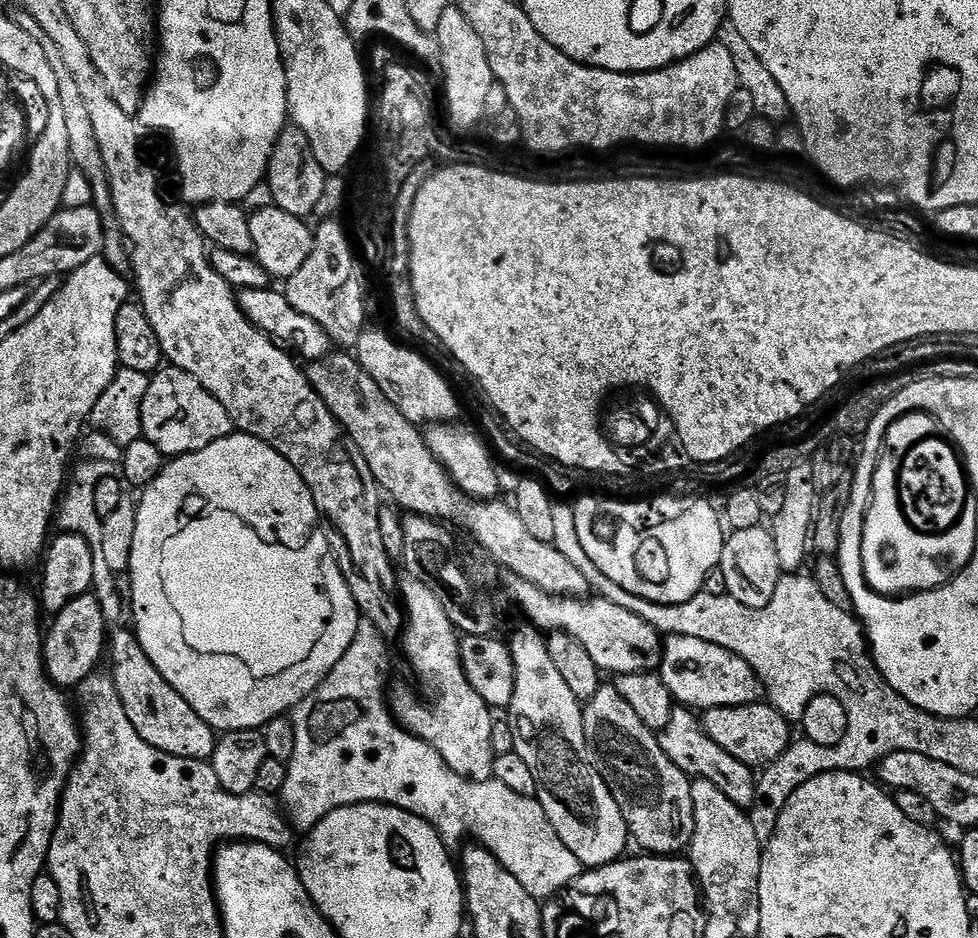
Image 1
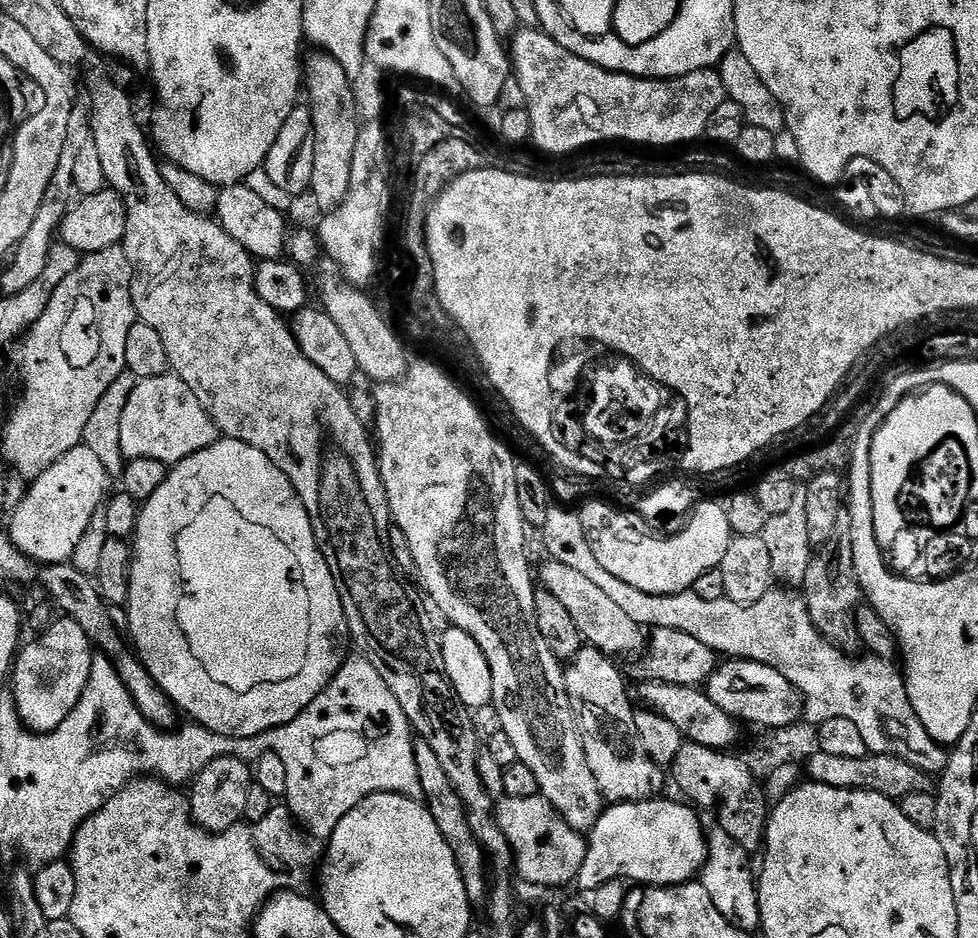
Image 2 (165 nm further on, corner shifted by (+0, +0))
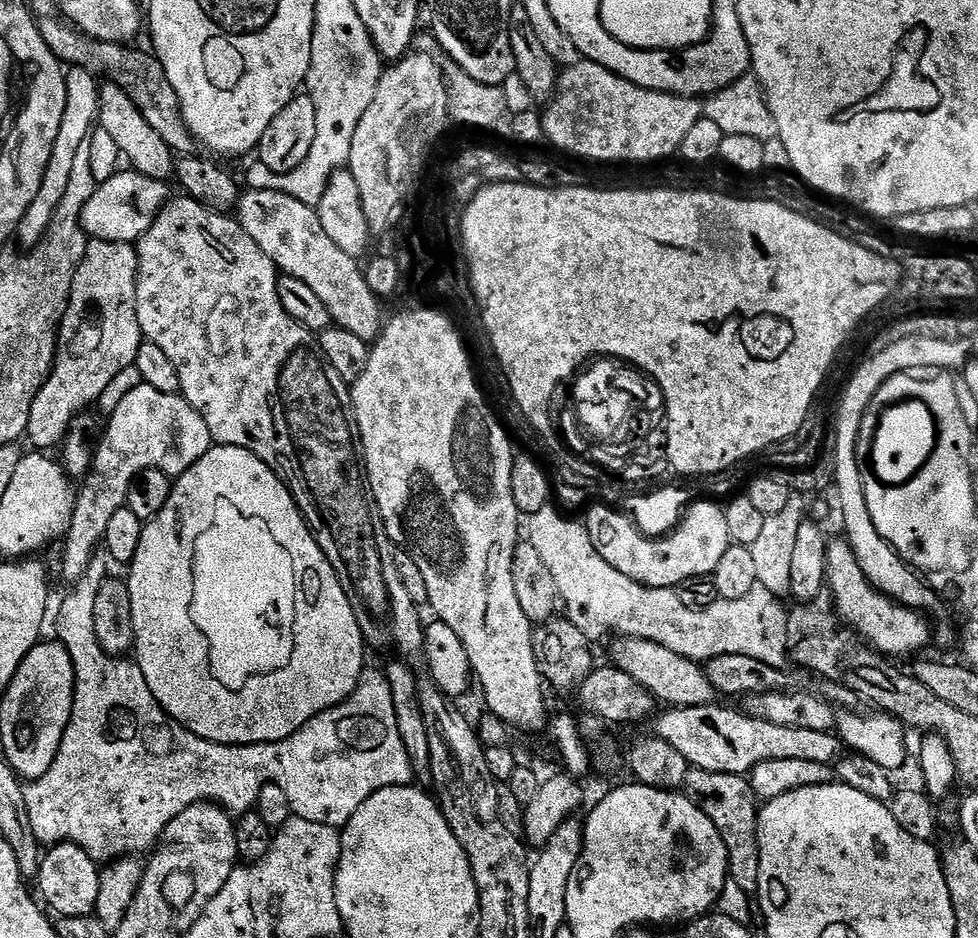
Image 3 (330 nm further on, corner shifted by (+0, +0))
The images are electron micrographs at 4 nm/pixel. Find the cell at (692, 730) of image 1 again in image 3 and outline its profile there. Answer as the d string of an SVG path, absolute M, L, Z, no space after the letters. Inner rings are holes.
M689 767L686 774L683 791L693 800L694 803L714 822L718 834L722 834L722 842L728 851L728 875L742 890L755 894L758 890L758 866L760 865L760 847L758 846L758 797L751 783L743 776L734 774L714 774L710 770Z

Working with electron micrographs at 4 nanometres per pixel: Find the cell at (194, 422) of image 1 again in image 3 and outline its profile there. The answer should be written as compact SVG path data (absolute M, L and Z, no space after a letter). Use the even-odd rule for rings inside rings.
M140 383L122 399L116 411L107 417L108 422L98 440L98 447L84 489L79 489L76 514L72 528L62 541L64 557L60 572L69 585L79 582L86 574L92 557L101 547L106 526L119 508L128 503L130 482L142 470L157 468L170 477L178 477L194 462L198 462L213 447L214 441L206 422L190 406L183 395L171 392L162 394L154 386Z

